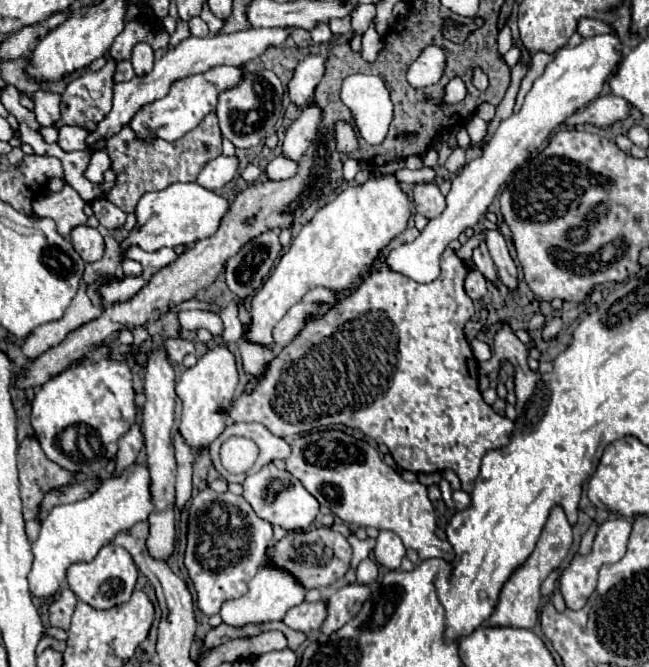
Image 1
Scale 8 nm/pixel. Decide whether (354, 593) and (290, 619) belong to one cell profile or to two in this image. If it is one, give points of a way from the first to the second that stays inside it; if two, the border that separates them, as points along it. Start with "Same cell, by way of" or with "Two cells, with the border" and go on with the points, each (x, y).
Two cells, with the border (319, 633), (321, 626), (323, 625), (325, 618), (327, 617), (326, 598)

